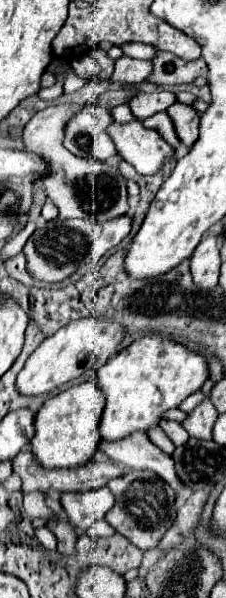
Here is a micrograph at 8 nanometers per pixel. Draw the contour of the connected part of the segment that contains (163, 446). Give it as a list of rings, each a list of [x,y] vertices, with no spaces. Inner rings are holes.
[[[152,426],[152,430],[148,430],[146,432],[146,436],[150,438],[150,442],[152,444],[156,444],[164,454],[172,454],[172,450],[174,450],[174,444],[170,442],[170,438],[158,428],[158,426]]]

